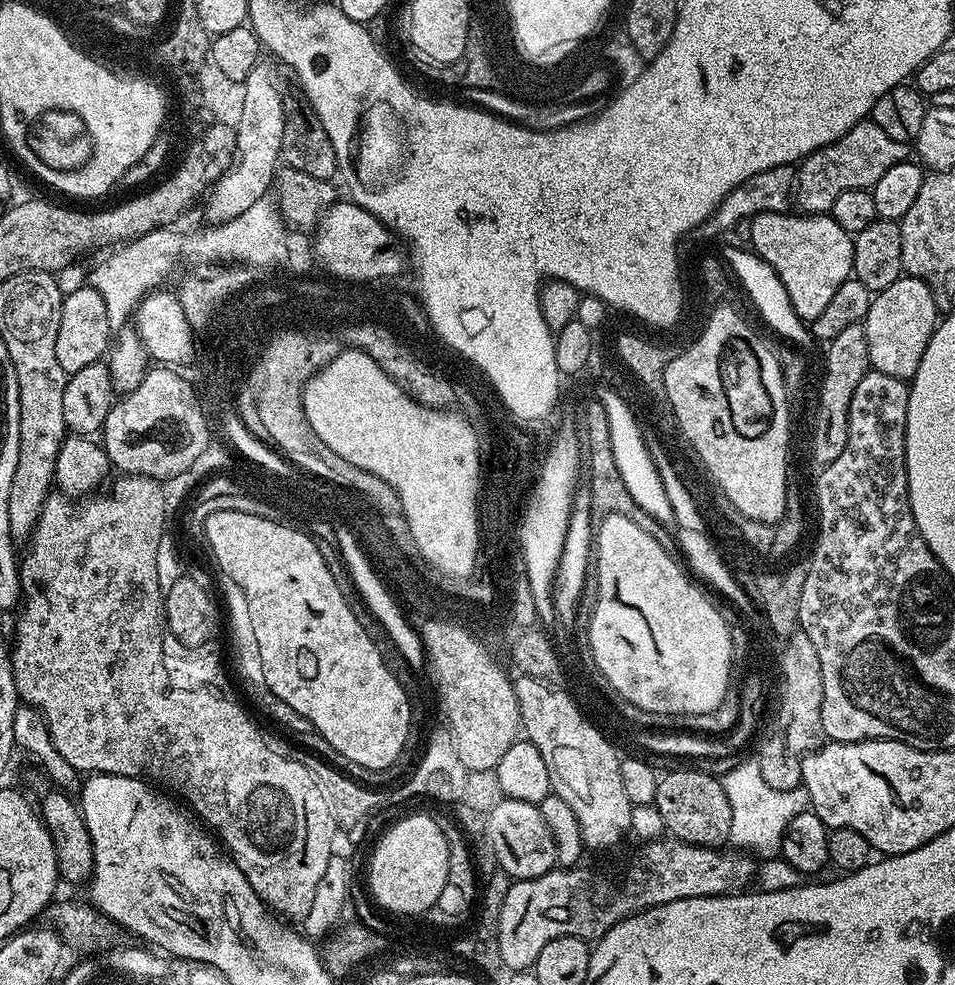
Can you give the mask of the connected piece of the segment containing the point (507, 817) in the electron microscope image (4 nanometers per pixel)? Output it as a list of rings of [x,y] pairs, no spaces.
[[[500,798],[500,801],[486,812],[486,820],[487,816],[492,856],[500,867],[497,869],[503,875],[512,877],[513,881],[533,880],[557,867],[556,843],[552,831],[546,826],[546,818],[542,818],[539,804]]]

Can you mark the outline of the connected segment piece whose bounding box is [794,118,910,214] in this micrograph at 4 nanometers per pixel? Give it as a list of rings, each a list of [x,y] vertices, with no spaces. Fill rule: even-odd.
[[[863,120],[861,124],[842,134],[832,144],[811,152],[804,160],[799,161],[794,189],[794,204],[804,214],[828,214],[834,206],[834,198],[842,194],[842,190],[867,188],[869,190],[898,162],[909,159],[909,145],[898,142],[871,120]]]

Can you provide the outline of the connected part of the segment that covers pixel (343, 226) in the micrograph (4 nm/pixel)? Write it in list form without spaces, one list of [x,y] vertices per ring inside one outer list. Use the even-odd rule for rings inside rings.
[[[331,204],[320,217],[314,235],[315,259],[330,275],[337,276],[332,277],[337,281],[384,280],[387,276],[398,275],[406,268],[405,249],[398,243],[392,229],[357,204]]]

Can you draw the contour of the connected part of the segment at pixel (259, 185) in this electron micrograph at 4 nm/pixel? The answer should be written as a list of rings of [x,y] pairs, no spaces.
[[[261,62],[250,70],[250,74],[243,81],[245,98],[241,102],[241,118],[235,124],[236,154],[234,170],[229,170],[216,181],[211,189],[212,201],[204,208],[204,216],[209,225],[215,226],[230,222],[244,214],[255,203],[269,195],[268,187],[273,187],[274,173],[277,171],[276,160],[281,159],[280,147],[284,133],[284,97],[276,87],[274,68],[267,62]]]

